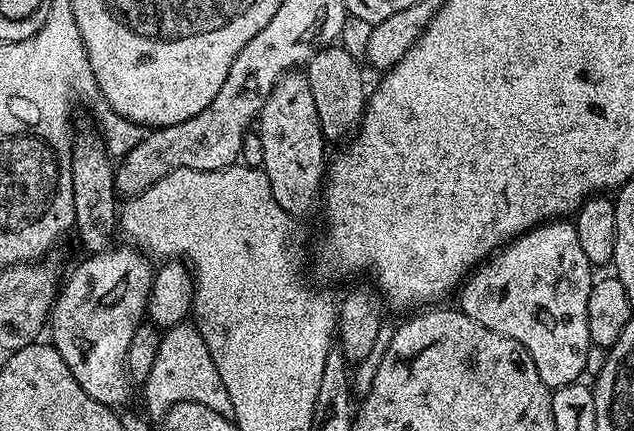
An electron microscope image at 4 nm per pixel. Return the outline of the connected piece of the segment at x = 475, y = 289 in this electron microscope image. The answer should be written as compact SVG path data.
M550 220L543 225L535 226L534 229L526 231L525 234L521 234L514 241L507 242L493 257L483 261L463 281L460 287L460 295L462 294L460 309L462 313L468 315L472 320L476 320L476 324L484 324L484 328L492 328L492 332L500 332L500 336L508 336L512 340L524 344L524 348L528 348L528 356L532 356L532 364L536 364L536 372L540 372L540 380L544 380L544 384L550 387L551 391L556 391L561 386L567 386L568 384L579 381L586 374L588 352L592 345L588 336L588 292L592 292L595 281L595 271L591 267L588 256L584 256L584 252L580 248L580 240L576 237L576 228L574 227L573 221Z

